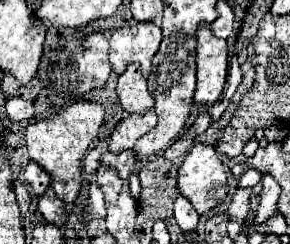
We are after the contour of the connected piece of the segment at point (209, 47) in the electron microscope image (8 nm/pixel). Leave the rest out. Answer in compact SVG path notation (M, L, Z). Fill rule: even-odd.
M211 26L197 30L197 88L193 100L197 104L217 102L227 76L227 40L215 38Z

